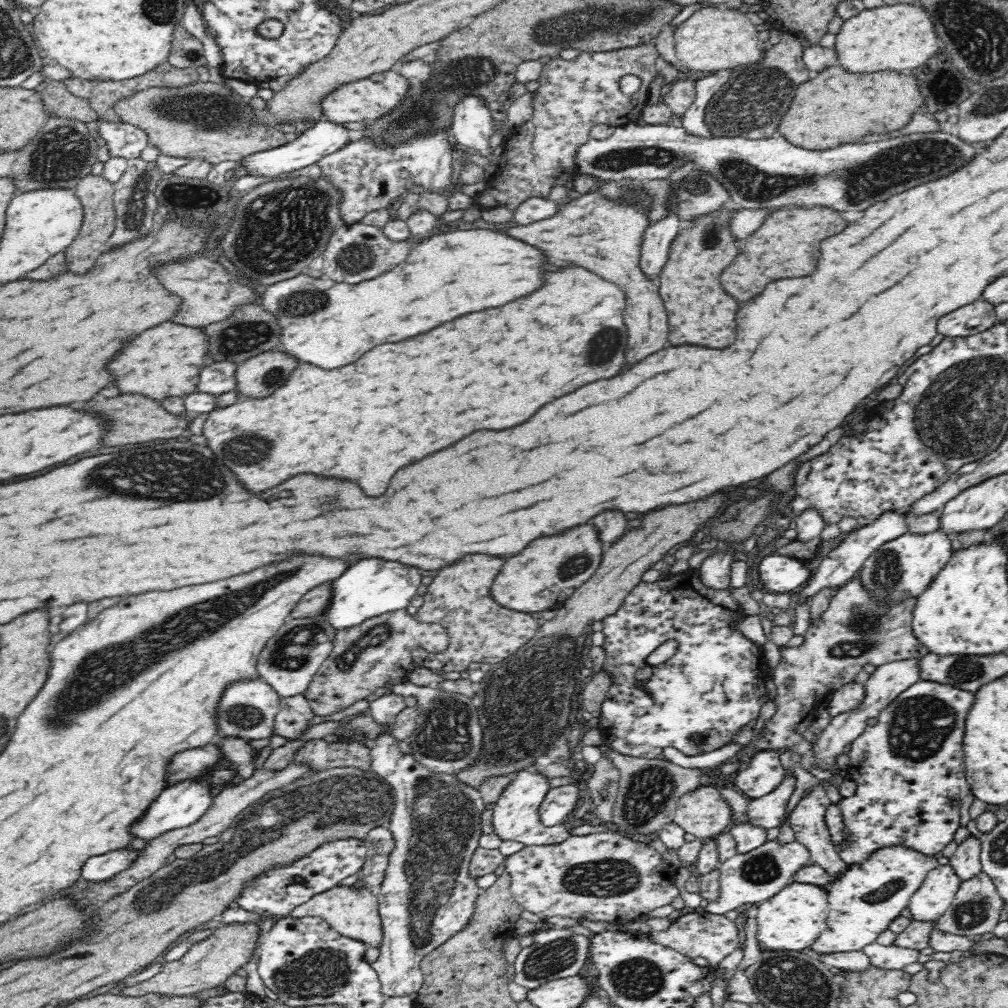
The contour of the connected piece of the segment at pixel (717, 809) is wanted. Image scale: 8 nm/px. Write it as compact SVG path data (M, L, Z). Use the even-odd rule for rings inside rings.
M711 785L683 794L673 821L688 834L707 840L726 832L732 825L734 811L721 792Z

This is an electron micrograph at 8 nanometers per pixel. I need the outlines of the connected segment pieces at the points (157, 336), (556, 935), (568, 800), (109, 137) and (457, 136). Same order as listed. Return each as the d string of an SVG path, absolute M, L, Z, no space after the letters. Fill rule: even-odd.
M166 322L142 332L136 340L132 340L124 354L112 362L110 368L116 374L118 388L122 392L138 392L160 400L166 396L184 396L198 392L198 378L206 368L206 360L208 334L204 328L188 328L176 322Z
M558 927L538 931L534 937L534 943L524 948L514 963L514 982L528 990L536 990L544 986L546 982L574 976L580 970L586 968L589 962L591 937L576 934L571 929L559 929Z
M578 785L551 788L539 808L541 821L545 826L556 826L570 816L580 802Z
M102 121L98 135L106 140L112 157L138 158L142 150L149 145L144 129L125 122Z
M482 95L462 97L454 105L450 124L455 145L490 158L488 142L497 128L495 116Z

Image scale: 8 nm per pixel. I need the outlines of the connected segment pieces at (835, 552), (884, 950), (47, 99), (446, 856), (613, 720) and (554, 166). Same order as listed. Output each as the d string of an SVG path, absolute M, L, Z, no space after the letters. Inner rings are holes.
M890 509L884 511L877 519L874 519L870 524L860 526L858 529L852 530L850 533L846 533L842 538L834 544L834 549L822 556L816 561L814 566L814 574L811 580L799 589L796 593L795 600L801 599L806 595L813 596L821 588L834 587L838 588L842 586L848 579L855 577L859 574L859 570L862 568L864 561L875 551L879 546L882 546L889 540L894 540L902 534L909 532L908 521L906 518L910 516L910 513L906 509Z
M877 943L867 945L863 949L864 954L874 966L886 969L902 969L908 964L914 964L920 960L920 951L899 946L882 946Z
M47 78L36 89L44 101L44 109L48 114L78 119L85 123L98 119L90 100L72 94L64 81Z
M382 734L371 748L371 769L380 776L392 789L394 798L394 808L391 814L391 819L388 822L387 829L393 836L393 847L389 852L389 859L386 870L384 871L384 880L380 884L380 892L377 895L378 913L380 914L380 921L382 922L382 944L378 947L380 957L373 962L372 968L377 972L378 978L382 983L382 994L388 996L410 996L410 994L417 993L422 988L424 982L424 973L419 967L423 959L431 954L436 948L442 947L448 940L466 929L471 921L474 919L476 913L476 904L479 896L482 893L481 888L478 887L478 879L470 875L470 862L475 850L480 847L480 836L483 835L481 816L482 813L490 806L482 796L478 788L472 787L458 779L456 775L440 774L428 770L422 766L410 753L404 753L398 749L398 740L390 738L387 734Z
M688 567L688 570L684 572L668 574L654 582L640 581L626 595L626 598L622 601L621 607L618 608L616 612L601 620L603 624L602 632L604 634L604 643L601 647L605 654L601 670L612 670L612 668L610 668L610 664L615 665L619 662L631 662L637 666L639 665L640 667L644 667L646 665L645 661L646 658L648 658L648 655L652 654L654 650L658 650L662 644L666 644L668 640L674 640L674 642L678 643L677 651L675 651L674 654L664 663L652 667L648 676L649 678L642 681L641 686L631 686L628 685L628 683L623 686L623 681L622 684L612 684L610 686L608 692L606 692L606 700L602 703L602 714L600 714L600 723L598 727L602 734L604 744L620 754L635 756L638 758L664 759L662 752L664 752L666 748L676 748L676 750L680 750L680 752L683 752L685 755L694 756L704 754L704 752L709 752L710 750L714 752L714 750L718 750L718 748L722 748L722 746L726 746L726 744L734 740L734 736L742 730L742 726L748 724L750 720L758 719L762 706L764 706L764 704L766 704L766 702L770 699L768 688L766 688L768 684L769 669L766 664L767 661L766 656L764 655L763 645L757 645L752 642L746 634L740 631L740 627L738 627L738 622L740 622L744 616L747 616L747 614L744 613L746 610L742 607L742 603L736 601L736 598L732 596L734 589L735 588L732 587L732 585L723 589L707 587L704 583L702 583L702 579L700 579L700 570ZM693 734L706 736L706 738L704 738L704 746L694 746L694 748L691 748L691 736Z
M647 42L638 46L620 48L610 52L582 52L575 60L564 60L559 56L543 65L538 77L538 89L533 93L532 114L522 124L512 127L502 142L505 154L505 165L498 167L495 175L486 181L485 187L472 198L472 204L480 210L492 210L492 208L506 208L514 213L520 204L530 197L548 198L552 188L566 186L576 178L578 174L578 150L582 144L590 140L590 130L598 124L606 126L626 126L636 122L636 117L642 108L649 103L650 84L654 82L658 72L656 61L661 58L660 52L654 43ZM624 74L634 74L641 80L640 90L632 96L623 95L618 89L618 80Z

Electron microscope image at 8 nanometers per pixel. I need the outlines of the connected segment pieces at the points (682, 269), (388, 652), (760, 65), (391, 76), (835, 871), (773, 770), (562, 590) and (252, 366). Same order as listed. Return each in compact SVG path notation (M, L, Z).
M720 205L715 211L699 214L691 218L690 224L679 232L670 243L668 260L660 270L660 296L666 306L668 314L668 324L670 324L670 336L668 340L672 344L702 344L710 348L722 348L728 346L734 336L736 336L736 312L738 312L738 302L726 294L726 290L720 286L720 274L726 266L732 264L734 256L740 252L738 238L734 232L730 232L730 220L734 216L734 209Z
M407 609L367 618L355 627L336 632L332 652L314 675L305 691L306 697L316 715L332 714L361 698L373 698L372 692L377 690L377 694L382 693L389 681L408 678L414 669L411 665L412 650L422 647L430 652L442 652L448 646L448 641L444 627L425 626Z
M782 31L780 42L768 46L762 61L732 70L729 82L722 85L708 102L704 120L716 137L770 138L776 134L784 114L788 112L796 88L806 80L810 80L810 76L803 61L802 44L792 32Z
M391 69L364 80L344 84L344 86L338 87L338 90L330 92L322 100L323 118L338 124L345 122L372 123L374 120L390 114L392 110L396 110L404 102L404 98L408 96L411 83L406 77L400 76L395 69Z
M820 784L817 787L806 791L802 800L794 807L788 818L790 828L794 831L795 839L803 844L810 853L810 863L816 863L828 871L833 878L838 878L849 865L846 864L836 852L834 843L830 839L830 829L826 826L825 810L832 802L828 799L826 792Z
M776 750L753 751L746 764L735 773L735 785L751 799L770 794L784 780L785 768Z
M590 524L560 532L558 538L540 538L528 544L518 556L508 558L496 576L492 596L503 607L538 615L542 610L558 609L596 572L603 556L598 530Z
M280 348L248 358L236 368L240 398L266 398L299 365L299 360Z

